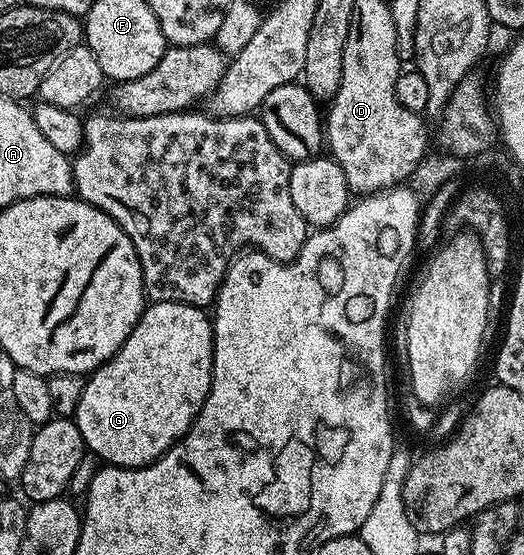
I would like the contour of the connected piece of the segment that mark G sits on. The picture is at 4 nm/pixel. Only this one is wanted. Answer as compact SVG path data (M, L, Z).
M150 302L113 358L86 378L84 396L80 396L78 411L73 417L82 433L85 449L99 454L103 463L112 466L149 466L190 431L208 396L213 375L214 327L211 315L203 307L183 302Z

